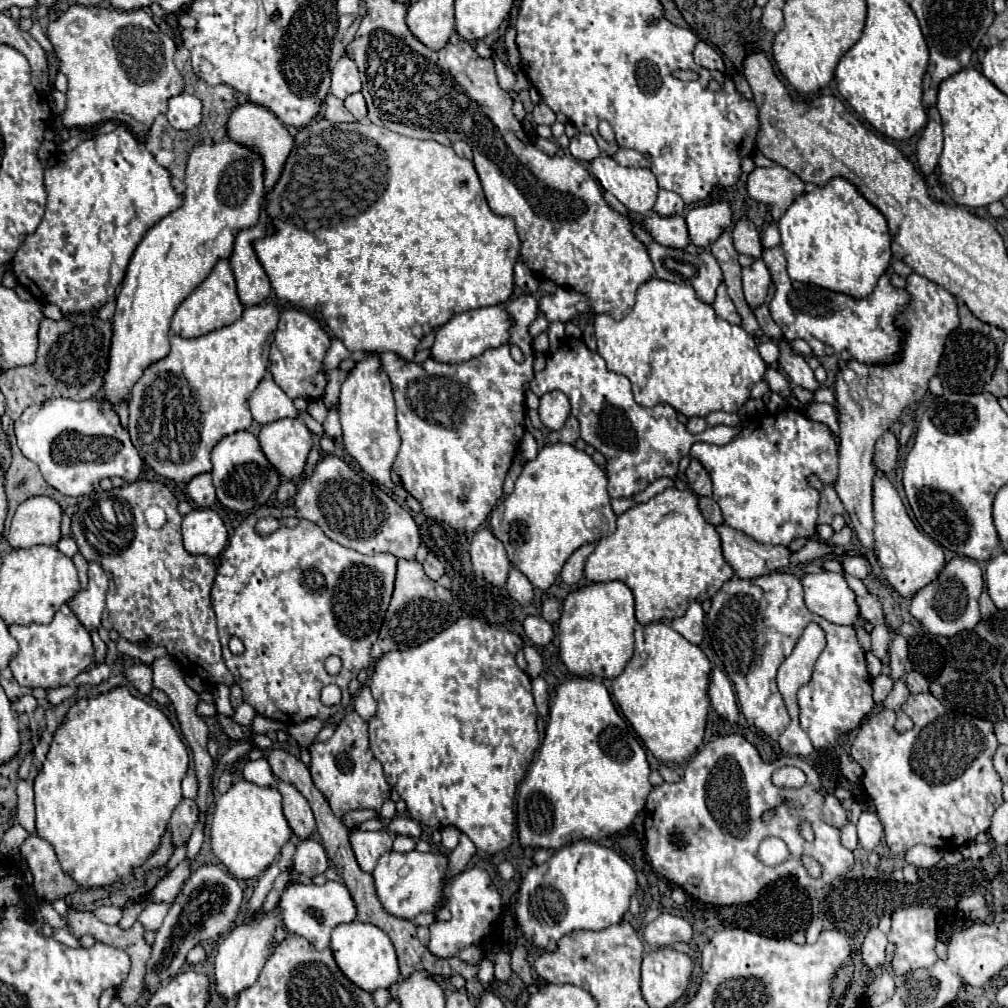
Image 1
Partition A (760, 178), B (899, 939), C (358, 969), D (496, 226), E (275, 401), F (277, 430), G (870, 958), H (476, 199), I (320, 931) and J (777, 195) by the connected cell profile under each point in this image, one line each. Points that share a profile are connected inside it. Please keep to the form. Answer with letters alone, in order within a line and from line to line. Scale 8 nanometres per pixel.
A J
B
C
D H
E
F
G
I

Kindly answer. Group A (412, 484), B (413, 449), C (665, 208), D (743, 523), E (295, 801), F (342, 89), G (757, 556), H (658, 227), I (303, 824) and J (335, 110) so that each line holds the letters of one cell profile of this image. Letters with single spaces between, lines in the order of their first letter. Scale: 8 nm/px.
A B
C
D
E I
F
G
H
J

